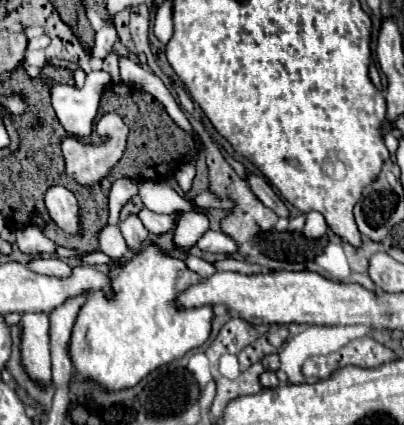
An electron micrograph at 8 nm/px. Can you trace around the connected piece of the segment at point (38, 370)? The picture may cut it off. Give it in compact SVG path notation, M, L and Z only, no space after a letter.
M30 312L22 316L22 364L26 372L42 382L50 382L50 336L48 314Z

